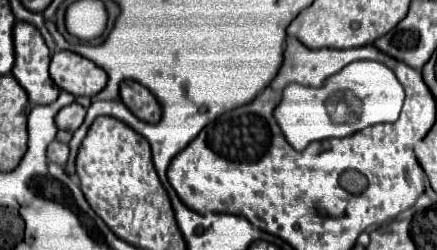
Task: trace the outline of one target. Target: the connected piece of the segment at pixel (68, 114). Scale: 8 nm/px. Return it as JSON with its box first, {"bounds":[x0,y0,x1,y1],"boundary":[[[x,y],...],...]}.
{"bounds":[55,103,85,131],"boundary":[[[71,103],[67,107],[63,107],[57,115],[55,115],[55,125],[59,129],[67,129],[67,131],[77,131],[79,125],[85,119],[85,109],[79,103]]]}

